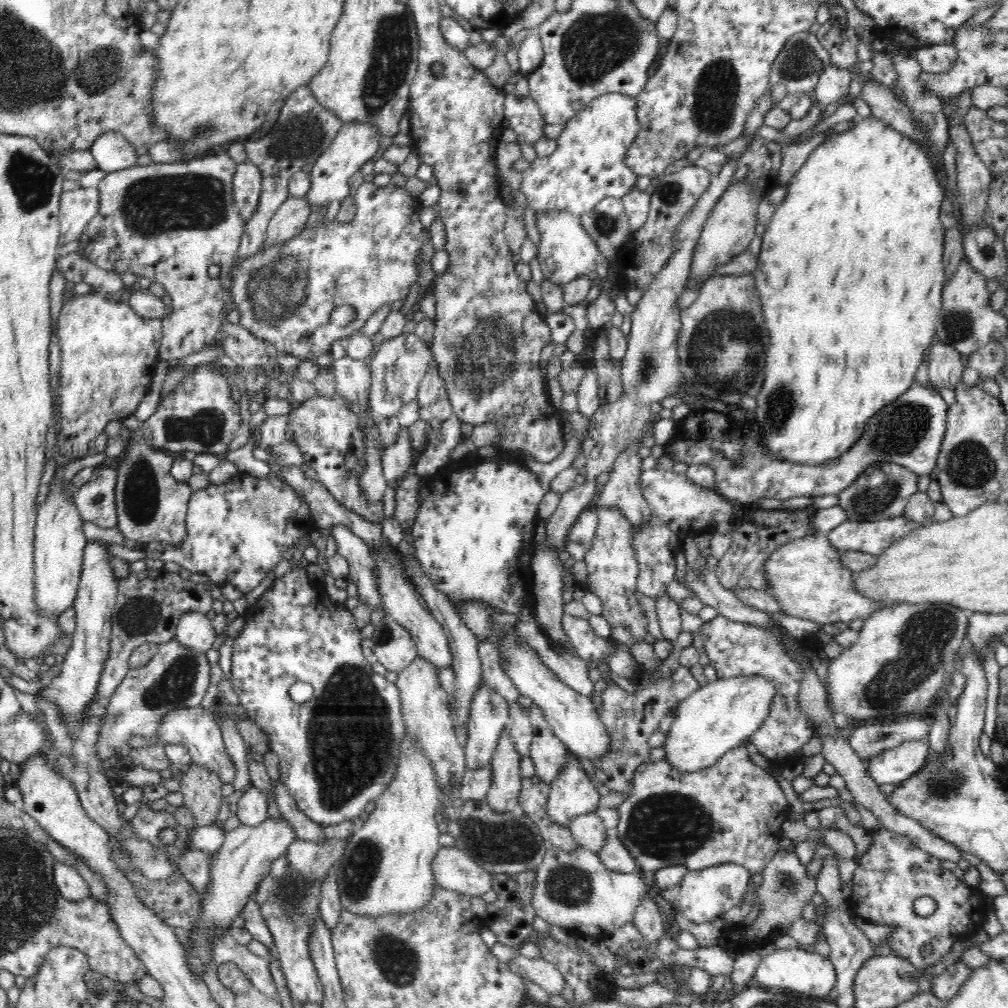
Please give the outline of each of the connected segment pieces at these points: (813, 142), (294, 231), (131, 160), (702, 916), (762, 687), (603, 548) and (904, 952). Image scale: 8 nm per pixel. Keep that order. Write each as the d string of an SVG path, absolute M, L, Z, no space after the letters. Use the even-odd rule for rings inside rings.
M818 133L813 135L813 137L805 143L784 144L777 182L778 186L787 186L796 172L805 164L808 156L826 139L825 133Z
M289 196L283 203L268 224L262 249L283 243L300 234L312 213L308 199L304 197Z
M116 131L102 133L89 152L94 156L97 169L112 173L137 165L136 149L124 135Z
M722 863L702 870L689 870L680 881L678 909L684 918L696 924L713 921L744 902L744 894L751 887L750 871L736 863Z
M735 676L704 684L676 707L664 742L665 759L681 774L714 766L729 750L747 742L764 724L775 693L773 682L760 676Z
M597 506L593 507L595 507L598 513L599 521L592 545L583 557L588 571L588 579L584 587L588 592L593 592L596 596L600 597L602 607L604 608L602 609L601 615L610 623L612 630L618 628L619 624L624 624L625 628L629 628L634 641L631 642L630 645L633 645L635 641L642 641L645 636L649 635L649 622L644 612L642 612L642 607L636 600L636 595L634 595L637 589L637 576L639 573L636 553L633 547L632 530L634 527L632 523L628 521L628 517L624 517L624 515L620 514L618 509L614 509L614 507L602 507L601 509Z
M885 827L870 834L872 843L859 859L852 878L853 891L848 898L848 905L855 917L872 924L895 925L890 938L886 939L887 945L920 970L940 962L948 954L955 940L972 939L976 936L991 910L990 904L985 902L985 895L966 885L964 880L957 878L951 870L944 869L939 858L922 850L908 837ZM920 896L930 896L936 901L937 908L932 916L918 916L914 913L913 902Z

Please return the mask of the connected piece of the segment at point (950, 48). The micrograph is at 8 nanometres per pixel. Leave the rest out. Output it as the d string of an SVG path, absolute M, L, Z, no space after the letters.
M952 42L940 43L920 47L914 52L914 57L920 61L922 72L944 74L954 66L958 51Z

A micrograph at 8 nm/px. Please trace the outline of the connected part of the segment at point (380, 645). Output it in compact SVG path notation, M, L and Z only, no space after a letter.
M388 614L375 626L371 640L375 645L374 655L387 672L399 675L416 660L417 647L409 631Z

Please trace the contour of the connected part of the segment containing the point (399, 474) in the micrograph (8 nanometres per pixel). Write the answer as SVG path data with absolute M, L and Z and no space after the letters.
M403 427L398 440L384 448L381 456L384 478L392 483L398 478L404 478L414 462L414 450L410 444L408 428Z

